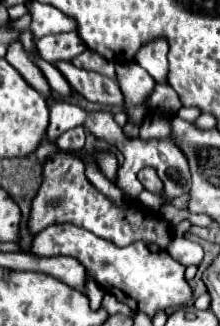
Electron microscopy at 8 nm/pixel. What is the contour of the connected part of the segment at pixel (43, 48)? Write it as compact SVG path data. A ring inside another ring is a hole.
M61 32L61 34L47 34L39 38L37 50L43 60L55 64L59 60L71 60L75 54L85 50L85 44L75 32Z

